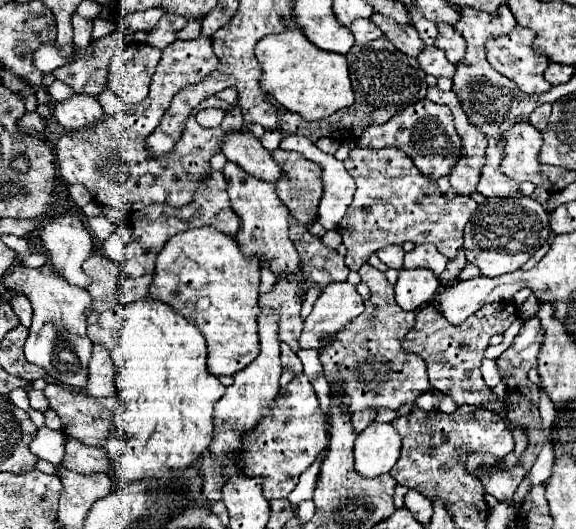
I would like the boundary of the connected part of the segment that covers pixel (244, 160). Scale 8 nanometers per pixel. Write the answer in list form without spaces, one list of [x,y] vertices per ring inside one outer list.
[[[236,132],[226,136],[222,142],[222,152],[230,162],[238,164],[254,178],[272,184],[276,184],[282,178],[280,164],[274,162],[272,154],[250,132]]]

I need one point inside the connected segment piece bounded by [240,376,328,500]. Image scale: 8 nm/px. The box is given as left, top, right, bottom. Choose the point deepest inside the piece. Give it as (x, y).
(282, 446)

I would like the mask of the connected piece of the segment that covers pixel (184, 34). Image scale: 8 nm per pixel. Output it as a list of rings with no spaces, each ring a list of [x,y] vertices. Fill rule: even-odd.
[[[190,20],[190,24],[186,24],[186,26],[178,32],[178,38],[180,38],[180,40],[190,40],[190,38],[196,38],[200,32],[202,32],[200,22],[198,22],[198,20]]]

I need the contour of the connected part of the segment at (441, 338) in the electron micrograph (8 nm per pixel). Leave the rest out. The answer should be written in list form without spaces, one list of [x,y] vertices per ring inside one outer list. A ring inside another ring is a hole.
[[[430,302],[418,310],[416,324],[406,334],[406,338],[402,342],[402,346],[408,352],[412,350],[414,354],[418,354],[426,362],[432,388],[436,388],[444,394],[450,394],[456,404],[476,404],[476,406],[482,404],[484,408],[504,416],[506,428],[510,428],[516,446],[508,456],[504,456],[500,460],[498,466],[490,466],[490,472],[496,472],[498,468],[514,468],[514,464],[518,464],[518,460],[522,458],[522,452],[526,450],[526,434],[522,430],[518,430],[518,426],[514,422],[510,422],[506,402],[496,400],[492,388],[486,386],[482,372],[480,372],[484,350],[488,348],[490,338],[498,332],[504,332],[516,318],[518,318],[518,312],[516,312],[516,306],[512,302],[494,302],[494,304],[486,304],[484,308],[474,312],[468,320],[464,320],[464,324],[452,326],[450,322],[446,322],[442,312],[438,312],[438,306]]]

